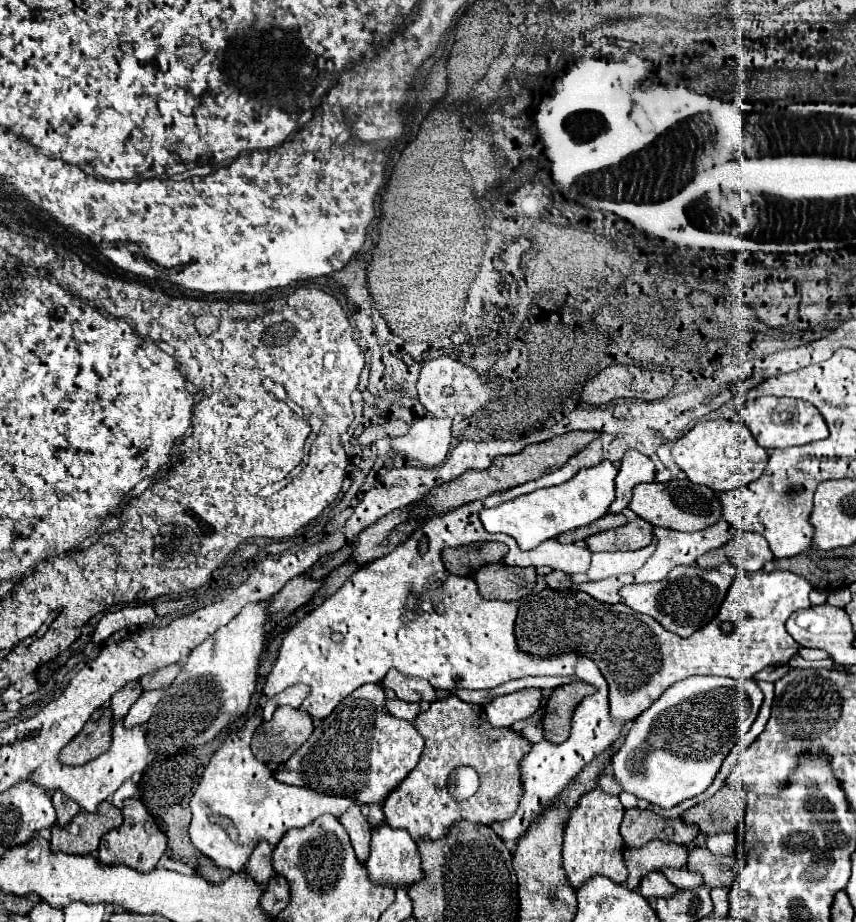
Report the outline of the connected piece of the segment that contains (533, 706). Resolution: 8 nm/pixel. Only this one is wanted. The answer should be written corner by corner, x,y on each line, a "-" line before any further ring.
525,688
513,694
497,696
493,702
485,706
485,712
491,726
505,728
533,716
541,706
541,702
543,702
541,688

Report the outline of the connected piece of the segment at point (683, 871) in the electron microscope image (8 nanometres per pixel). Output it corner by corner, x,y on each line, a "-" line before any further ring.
687,868
661,870
661,872
669,878
669,882
673,882
677,888
683,888
683,890
693,890
693,888
703,884
703,878
697,872
689,872

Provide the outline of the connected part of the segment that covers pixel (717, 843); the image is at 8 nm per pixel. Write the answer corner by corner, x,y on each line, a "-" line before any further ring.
729,834
711,836
707,839
707,848
715,856
729,856
729,854
735,854
736,852
736,839

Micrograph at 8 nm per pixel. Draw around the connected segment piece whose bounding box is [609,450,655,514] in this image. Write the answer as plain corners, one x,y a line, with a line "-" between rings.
629,450
621,460
621,468
615,478
617,498
609,506
609,514
621,514
631,502
631,490
641,482
653,482
653,480
655,480
653,462
641,452

